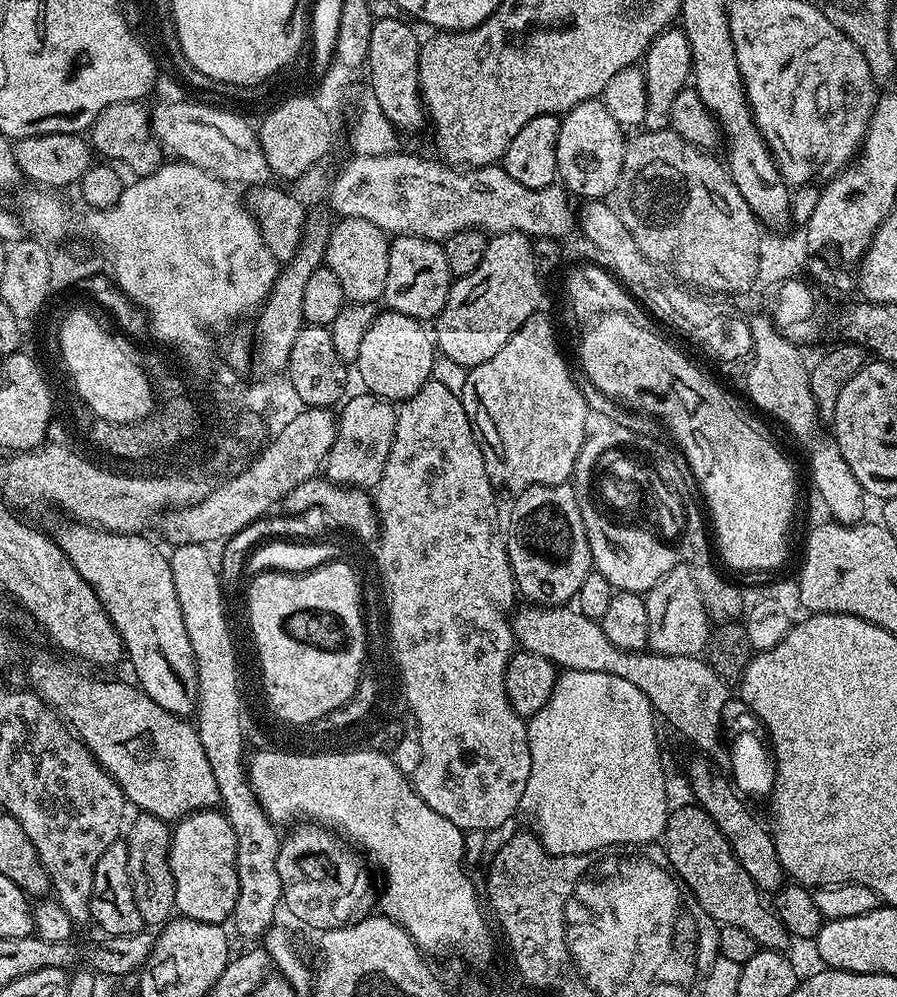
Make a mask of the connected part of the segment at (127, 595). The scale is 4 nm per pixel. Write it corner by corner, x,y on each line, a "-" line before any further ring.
68,522
60,533
55,533
54,539
66,558
70,558
74,570
78,570
78,574
82,574
86,582
90,582
110,622
114,622
124,643
126,660
132,663
132,672
136,675
135,683
147,696
154,698
154,702
158,702
162,710
188,718
196,711
198,670
190,638
186,638
186,622
182,622
185,605
182,603
182,596
174,590
174,574
170,574
168,556
160,553
146,537
144,534
106,532
90,524

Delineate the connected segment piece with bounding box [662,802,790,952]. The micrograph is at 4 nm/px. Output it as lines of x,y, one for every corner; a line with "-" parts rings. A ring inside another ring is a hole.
687,802
681,808
673,807
668,814
664,827
662,847
670,858
672,869
688,890
698,898
698,906
710,914
720,926
738,926
738,930
746,930
750,938
764,950
784,952
790,937
786,926
774,915
773,909
764,905
765,897
759,888
750,882
750,874
742,870
742,862
734,858
734,850
730,850
730,842
714,826
710,814
695,803

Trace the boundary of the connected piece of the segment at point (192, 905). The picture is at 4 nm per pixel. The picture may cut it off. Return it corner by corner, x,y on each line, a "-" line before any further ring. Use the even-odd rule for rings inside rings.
201,810
191,812
172,828
172,849
170,866
174,874
174,894
176,912
180,916
189,916
198,922
224,924
233,915
235,900
239,896
238,870
235,862
235,834
223,811

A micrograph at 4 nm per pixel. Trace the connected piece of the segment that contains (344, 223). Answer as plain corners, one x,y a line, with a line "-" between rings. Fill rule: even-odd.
349,216
337,219
332,225
332,233
326,246
324,264
330,270
334,270
334,275
342,285
344,299
348,302
370,302
376,304
383,301
386,290
386,273
390,271
390,250
388,245
389,237
374,222
366,222
366,218
350,218

